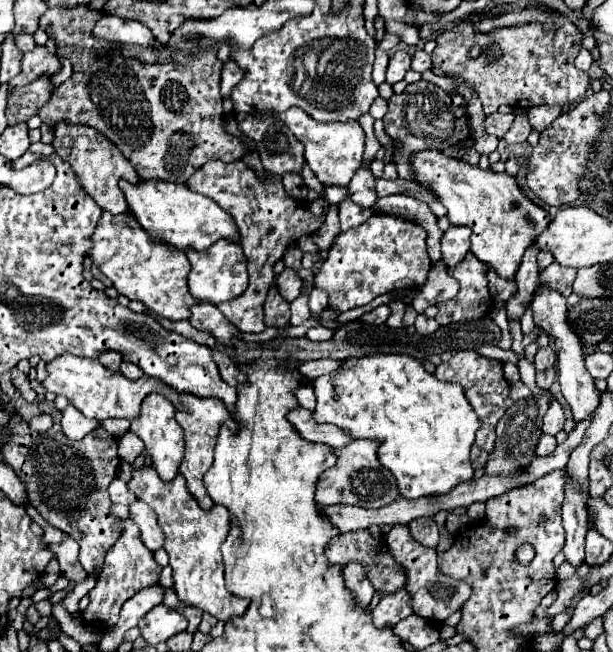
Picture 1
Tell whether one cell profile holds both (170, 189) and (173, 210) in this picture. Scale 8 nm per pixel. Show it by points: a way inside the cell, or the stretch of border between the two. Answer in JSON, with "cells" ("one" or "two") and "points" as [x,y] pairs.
{"cells":"one","points":[[170,200]]}

